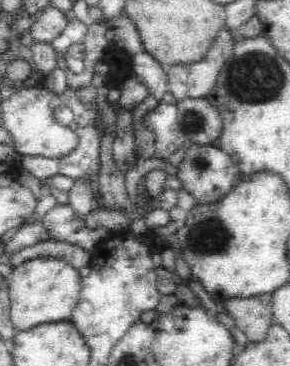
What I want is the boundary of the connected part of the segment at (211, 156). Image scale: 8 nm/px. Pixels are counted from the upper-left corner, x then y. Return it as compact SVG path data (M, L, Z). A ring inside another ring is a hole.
M191 142L188 145L188 149L184 151L182 161L176 165L174 175L180 181L181 189L184 189L188 195L192 195L194 206L219 202L220 199L226 197L234 189L241 177L239 169L228 153L212 143L203 144L196 142Z

